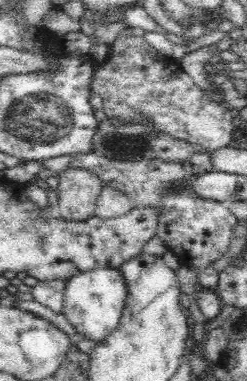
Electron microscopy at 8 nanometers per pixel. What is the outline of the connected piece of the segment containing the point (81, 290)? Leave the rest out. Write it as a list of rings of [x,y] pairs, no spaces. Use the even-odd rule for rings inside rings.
[[[94,268],[66,280],[60,313],[74,326],[81,338],[98,344],[112,330],[117,329],[122,310],[124,310],[124,298],[126,298],[126,285],[124,285],[120,270]]]

